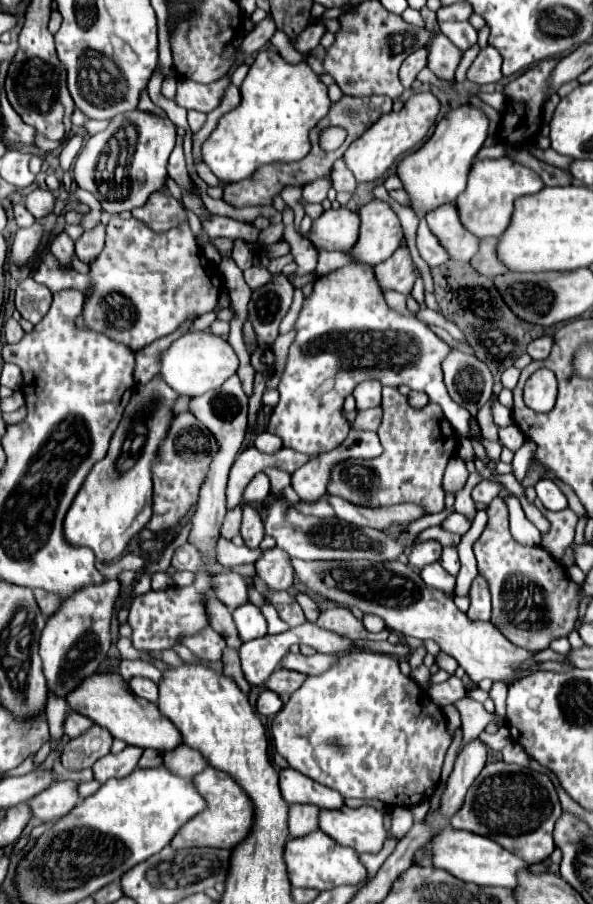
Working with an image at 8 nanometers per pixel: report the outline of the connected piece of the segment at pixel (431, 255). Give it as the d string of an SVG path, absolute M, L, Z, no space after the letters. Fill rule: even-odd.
M421 219L417 227L417 249L419 249L421 259L429 267L439 267L445 261L449 261L447 253L443 253L443 247L439 247L439 241L435 239L435 235L431 235L425 219Z

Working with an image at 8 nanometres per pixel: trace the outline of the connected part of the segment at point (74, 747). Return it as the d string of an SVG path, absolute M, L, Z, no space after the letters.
M93 725L83 735L69 739L63 745L61 761L67 769L81 771L85 767L91 767L99 757L107 755L111 743L113 743L111 733L101 725Z

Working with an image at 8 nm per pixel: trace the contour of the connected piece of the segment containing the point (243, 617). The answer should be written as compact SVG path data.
M245 603L245 605L237 607L233 611L233 619L237 623L237 631L243 641L251 641L251 639L267 635L267 621L265 621L261 609L255 607L253 603Z

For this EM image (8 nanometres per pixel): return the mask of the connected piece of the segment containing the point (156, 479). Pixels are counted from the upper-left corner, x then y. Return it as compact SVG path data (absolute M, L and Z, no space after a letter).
M179 413L167 439L161 443L159 461L153 467L153 515L147 523L149 531L167 531L181 525L191 507L197 505L199 489L205 481L213 453L217 451L217 441L213 433L199 423L191 413Z

